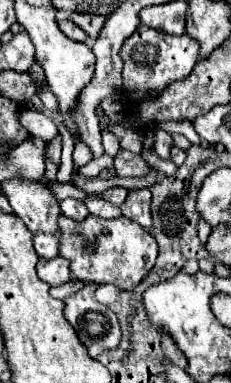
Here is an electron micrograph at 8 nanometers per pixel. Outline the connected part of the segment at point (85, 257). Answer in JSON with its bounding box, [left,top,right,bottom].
[60,217,158,289]

